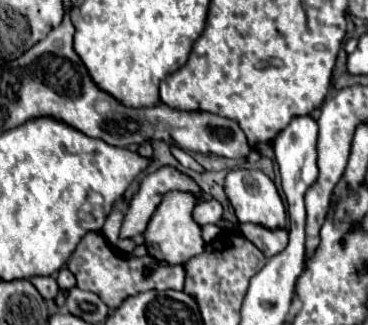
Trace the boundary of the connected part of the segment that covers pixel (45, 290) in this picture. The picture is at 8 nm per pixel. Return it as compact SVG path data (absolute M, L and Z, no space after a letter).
M32 277L30 281L44 299L54 299L58 295L58 291L60 291L54 277Z

